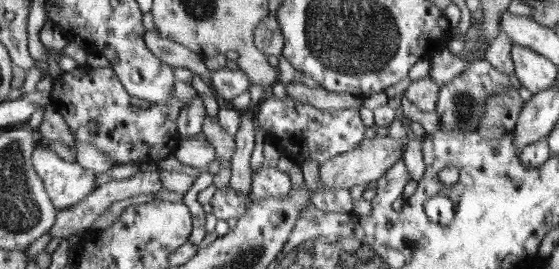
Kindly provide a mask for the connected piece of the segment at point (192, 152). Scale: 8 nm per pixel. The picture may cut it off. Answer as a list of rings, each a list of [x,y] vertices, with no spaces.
[[[205,133],[181,139],[174,155],[182,164],[196,167],[199,171],[206,169],[217,157],[213,143],[207,140]]]

